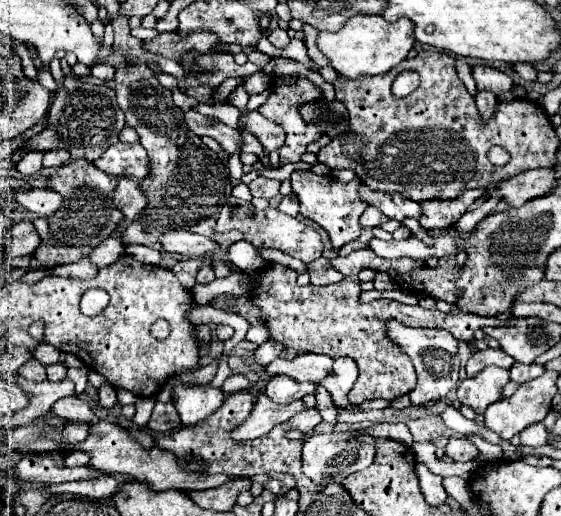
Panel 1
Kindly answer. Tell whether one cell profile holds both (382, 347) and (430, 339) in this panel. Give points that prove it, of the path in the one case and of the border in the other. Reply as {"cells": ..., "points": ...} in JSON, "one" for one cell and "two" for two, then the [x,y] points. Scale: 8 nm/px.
{"cells":"two","points":[[412,362],[409,356],[402,352],[402,349],[386,336],[385,331],[387,327]]}

